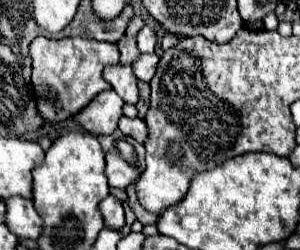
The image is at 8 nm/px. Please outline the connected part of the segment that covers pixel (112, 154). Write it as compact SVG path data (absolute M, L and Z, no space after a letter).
M116 130L114 134L98 136L98 142L106 154L106 176L112 188L126 188L144 172L144 146L134 138Z

